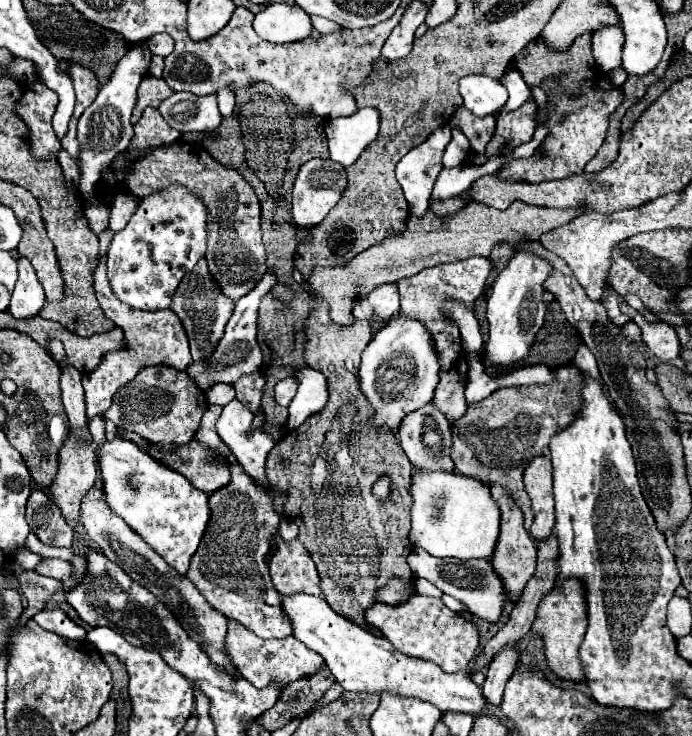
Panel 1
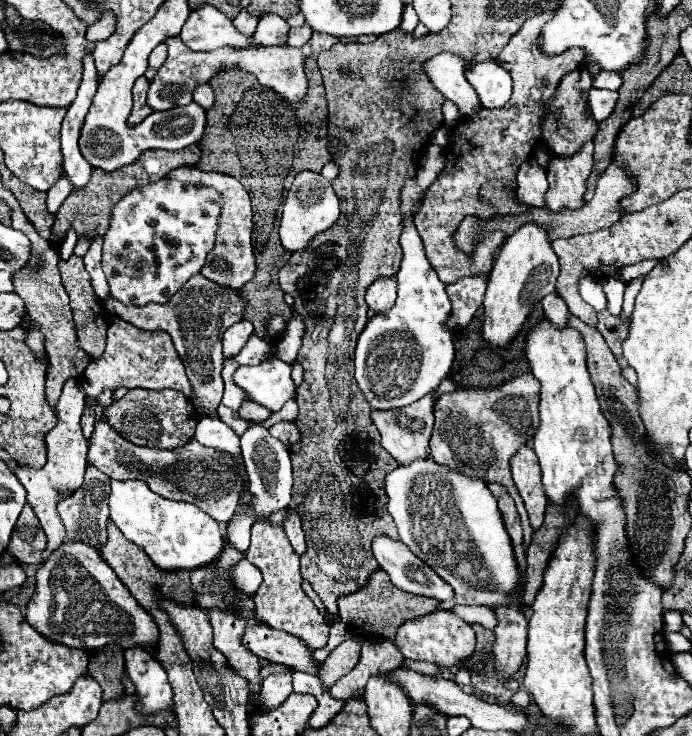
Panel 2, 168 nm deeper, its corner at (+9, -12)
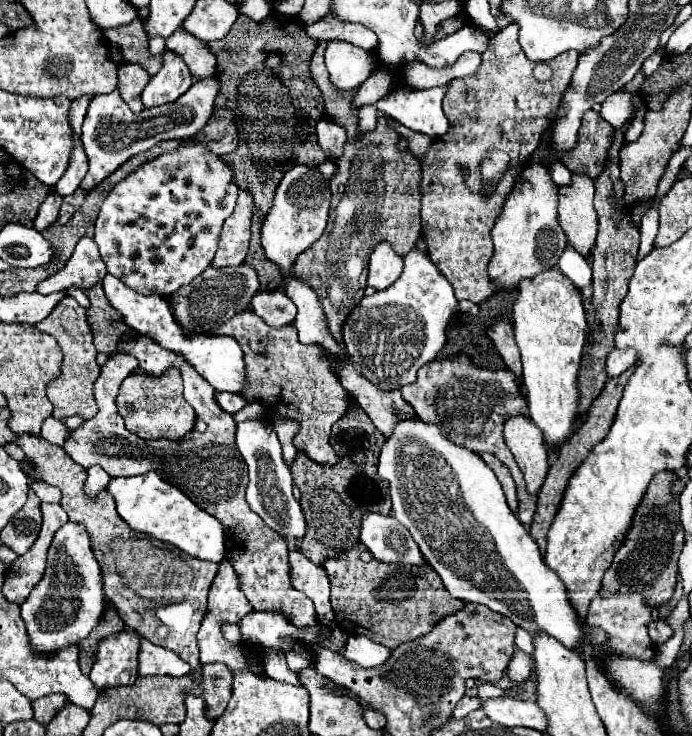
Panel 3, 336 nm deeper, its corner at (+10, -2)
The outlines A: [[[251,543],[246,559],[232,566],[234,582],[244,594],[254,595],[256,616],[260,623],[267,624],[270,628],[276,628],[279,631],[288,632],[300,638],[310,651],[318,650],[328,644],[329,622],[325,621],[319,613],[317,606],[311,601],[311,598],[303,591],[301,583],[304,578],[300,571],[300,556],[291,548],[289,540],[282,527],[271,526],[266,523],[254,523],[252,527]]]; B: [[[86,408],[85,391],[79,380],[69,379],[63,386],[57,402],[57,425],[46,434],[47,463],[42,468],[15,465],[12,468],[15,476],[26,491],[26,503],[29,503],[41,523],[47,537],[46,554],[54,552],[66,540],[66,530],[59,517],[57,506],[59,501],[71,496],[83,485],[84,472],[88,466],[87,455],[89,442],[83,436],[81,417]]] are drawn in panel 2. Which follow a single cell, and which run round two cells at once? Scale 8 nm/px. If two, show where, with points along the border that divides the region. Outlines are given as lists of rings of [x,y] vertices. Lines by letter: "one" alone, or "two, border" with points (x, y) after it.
A: two, border (245, 559), (248, 559), (262, 575), (262, 580), (254, 594)
B: one

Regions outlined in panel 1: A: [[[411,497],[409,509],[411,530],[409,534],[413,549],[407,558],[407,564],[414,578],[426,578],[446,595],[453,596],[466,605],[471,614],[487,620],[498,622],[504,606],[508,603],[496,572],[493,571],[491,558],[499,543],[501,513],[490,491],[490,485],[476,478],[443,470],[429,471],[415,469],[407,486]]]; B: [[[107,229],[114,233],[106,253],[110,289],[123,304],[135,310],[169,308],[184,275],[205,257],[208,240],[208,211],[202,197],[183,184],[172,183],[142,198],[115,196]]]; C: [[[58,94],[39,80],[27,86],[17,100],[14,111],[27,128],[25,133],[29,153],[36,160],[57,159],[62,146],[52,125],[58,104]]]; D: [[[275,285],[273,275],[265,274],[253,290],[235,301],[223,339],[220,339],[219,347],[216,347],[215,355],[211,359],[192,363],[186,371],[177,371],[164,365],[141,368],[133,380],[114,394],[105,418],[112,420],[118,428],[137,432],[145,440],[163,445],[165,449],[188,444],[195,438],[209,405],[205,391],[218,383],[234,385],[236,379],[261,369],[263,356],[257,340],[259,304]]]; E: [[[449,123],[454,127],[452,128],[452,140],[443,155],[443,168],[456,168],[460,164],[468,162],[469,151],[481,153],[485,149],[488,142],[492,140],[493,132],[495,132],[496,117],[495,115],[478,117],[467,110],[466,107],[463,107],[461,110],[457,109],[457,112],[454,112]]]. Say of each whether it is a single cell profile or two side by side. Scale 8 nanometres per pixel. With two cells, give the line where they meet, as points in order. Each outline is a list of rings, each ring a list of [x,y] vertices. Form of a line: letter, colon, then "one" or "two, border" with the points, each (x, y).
A: two, border (413, 547), (420, 546), (439, 556), (464, 560), (490, 560)
B: two, border (139, 198), (127, 222), (114, 233)
C: one
D: two, border (185, 371), (194, 382), (204, 391)
E: two, border (453, 127), (467, 139), (471, 150)

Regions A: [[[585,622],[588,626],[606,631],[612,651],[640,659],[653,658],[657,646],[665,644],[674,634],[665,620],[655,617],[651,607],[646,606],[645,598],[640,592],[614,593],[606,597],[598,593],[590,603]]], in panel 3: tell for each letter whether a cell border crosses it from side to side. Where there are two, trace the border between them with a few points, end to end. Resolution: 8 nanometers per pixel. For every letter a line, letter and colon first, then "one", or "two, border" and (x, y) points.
A: two, border (654, 616), (647, 624), (647, 634), (656, 647)

